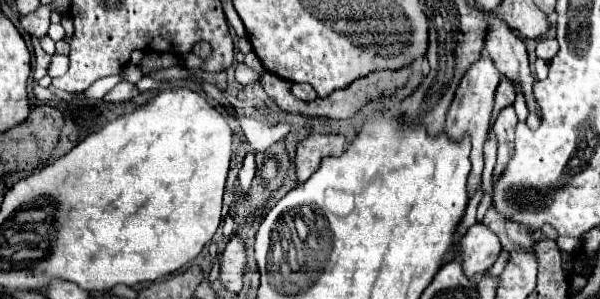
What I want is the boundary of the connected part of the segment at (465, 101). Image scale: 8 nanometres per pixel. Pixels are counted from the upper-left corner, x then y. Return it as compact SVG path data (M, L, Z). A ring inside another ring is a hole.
M482 53L482 57L470 65L470 69L466 71L466 75L462 77L458 89L456 89L456 95L454 95L454 101L450 105L450 111L448 111L448 117L446 117L446 125L444 125L444 131L452 137L452 139L460 139L464 133L470 133L472 137L472 153L470 153L470 161L472 161L472 173L470 173L470 189L468 189L468 195L472 195L480 183L480 173L482 173L482 145L486 141L486 133L488 133L488 127L490 127L490 117L492 117L492 111L494 111L494 93L496 93L496 87L502 79L502 73L498 71L498 67L494 65L494 61Z

